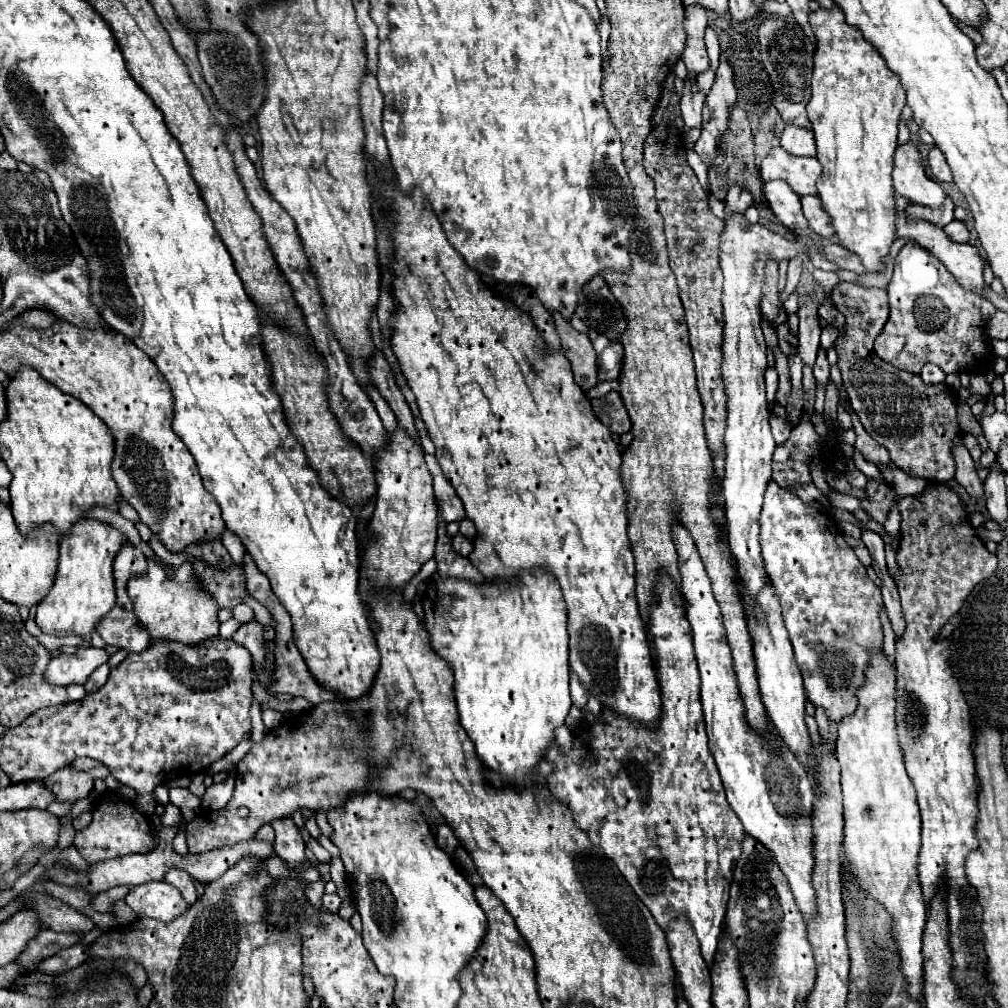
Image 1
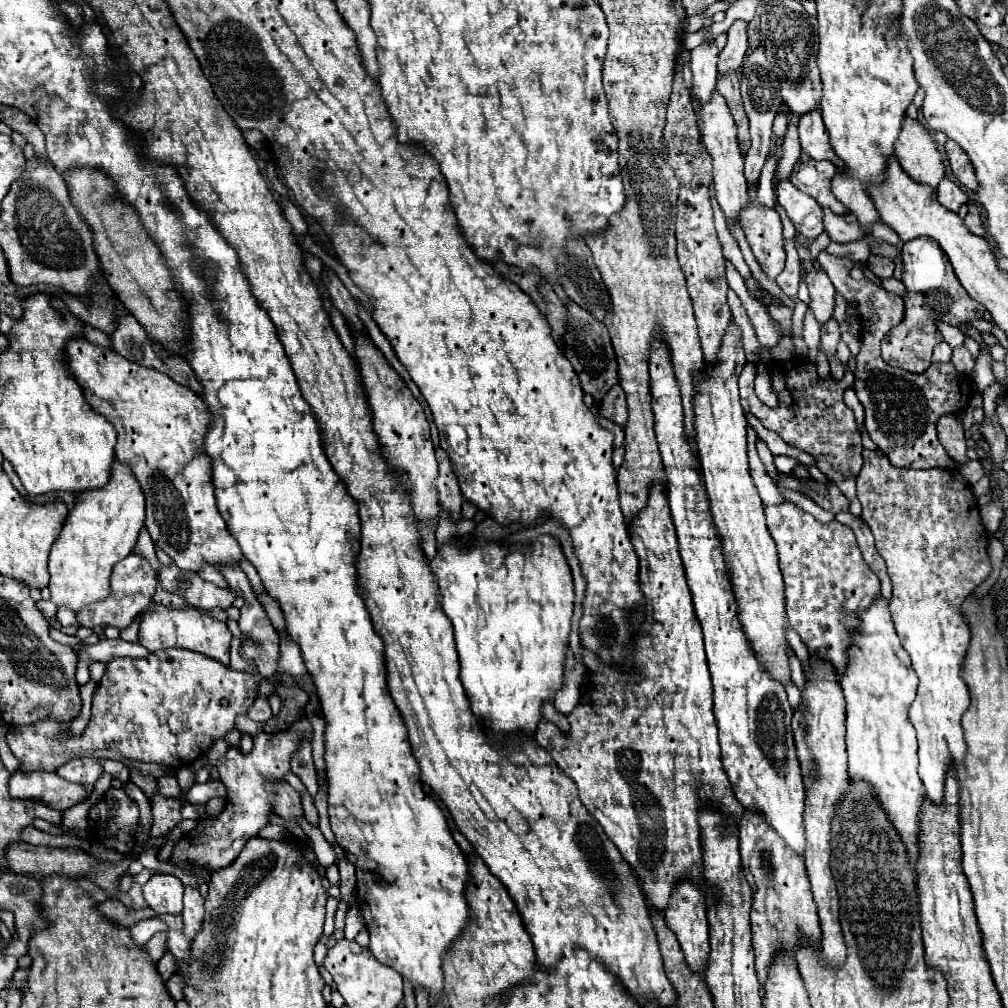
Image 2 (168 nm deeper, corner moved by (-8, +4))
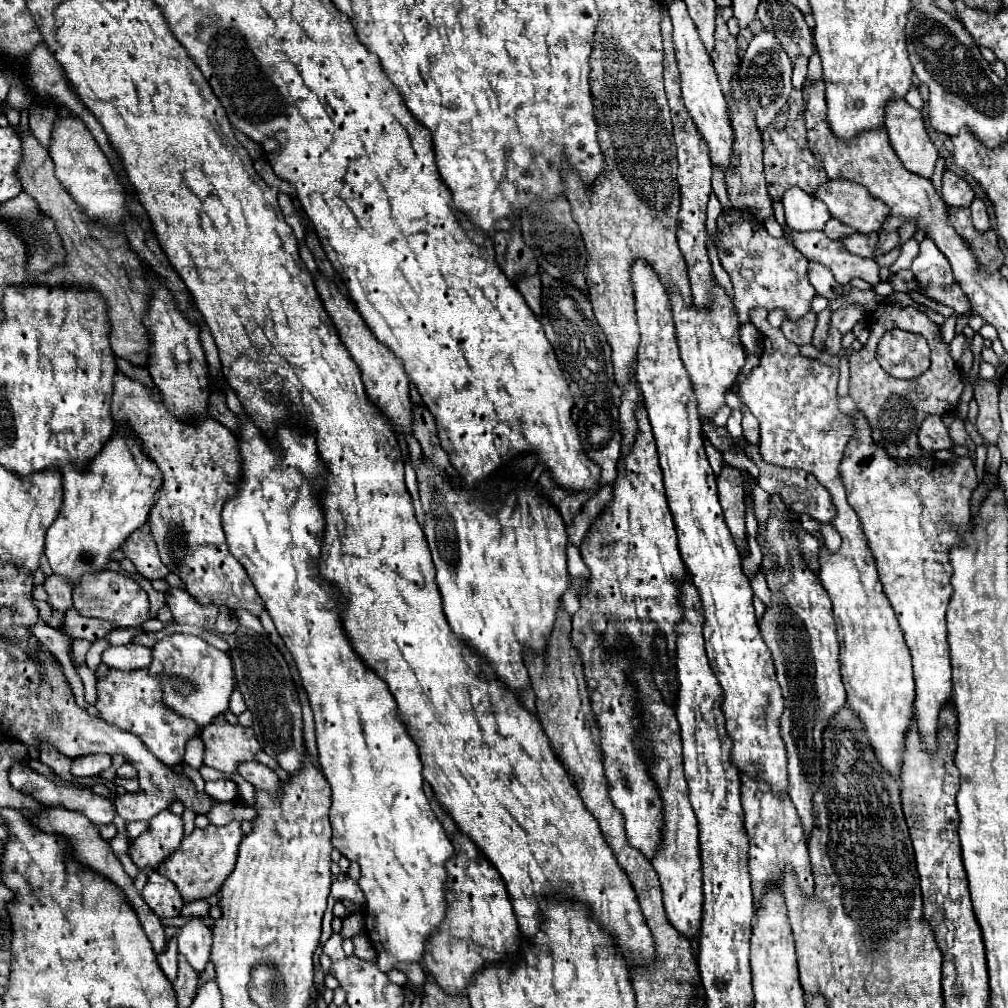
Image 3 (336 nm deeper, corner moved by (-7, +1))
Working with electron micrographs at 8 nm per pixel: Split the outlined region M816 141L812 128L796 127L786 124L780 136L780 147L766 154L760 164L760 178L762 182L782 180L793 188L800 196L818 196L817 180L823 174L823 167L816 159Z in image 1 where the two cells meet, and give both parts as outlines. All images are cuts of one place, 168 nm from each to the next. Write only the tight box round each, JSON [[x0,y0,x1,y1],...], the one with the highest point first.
[[780,124,816,157],[759,146,823,196]]

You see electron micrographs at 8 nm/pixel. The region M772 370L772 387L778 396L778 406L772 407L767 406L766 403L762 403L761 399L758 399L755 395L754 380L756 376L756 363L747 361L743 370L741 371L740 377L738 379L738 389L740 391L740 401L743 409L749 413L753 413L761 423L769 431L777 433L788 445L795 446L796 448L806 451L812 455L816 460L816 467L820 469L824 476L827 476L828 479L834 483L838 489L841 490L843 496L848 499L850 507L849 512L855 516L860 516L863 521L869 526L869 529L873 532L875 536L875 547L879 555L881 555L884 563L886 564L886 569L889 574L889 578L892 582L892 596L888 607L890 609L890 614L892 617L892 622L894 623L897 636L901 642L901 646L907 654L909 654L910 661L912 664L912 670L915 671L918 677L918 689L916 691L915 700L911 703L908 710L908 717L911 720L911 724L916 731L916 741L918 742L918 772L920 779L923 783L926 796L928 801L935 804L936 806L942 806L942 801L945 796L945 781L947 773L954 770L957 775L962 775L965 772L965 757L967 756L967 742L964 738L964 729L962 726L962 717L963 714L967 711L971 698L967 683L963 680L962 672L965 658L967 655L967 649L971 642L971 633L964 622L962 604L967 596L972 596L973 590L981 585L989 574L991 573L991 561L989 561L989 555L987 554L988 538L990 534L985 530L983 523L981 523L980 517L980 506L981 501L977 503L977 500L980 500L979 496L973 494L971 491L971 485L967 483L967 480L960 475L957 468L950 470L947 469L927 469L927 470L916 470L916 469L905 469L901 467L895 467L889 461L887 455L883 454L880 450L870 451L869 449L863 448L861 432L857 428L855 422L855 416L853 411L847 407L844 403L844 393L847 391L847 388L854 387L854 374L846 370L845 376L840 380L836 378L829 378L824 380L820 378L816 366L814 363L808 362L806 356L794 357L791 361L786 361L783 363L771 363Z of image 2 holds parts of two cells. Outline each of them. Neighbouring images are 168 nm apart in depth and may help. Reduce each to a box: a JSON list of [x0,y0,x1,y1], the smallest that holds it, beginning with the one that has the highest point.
[[738,356,863,516],[856,448,993,806]]

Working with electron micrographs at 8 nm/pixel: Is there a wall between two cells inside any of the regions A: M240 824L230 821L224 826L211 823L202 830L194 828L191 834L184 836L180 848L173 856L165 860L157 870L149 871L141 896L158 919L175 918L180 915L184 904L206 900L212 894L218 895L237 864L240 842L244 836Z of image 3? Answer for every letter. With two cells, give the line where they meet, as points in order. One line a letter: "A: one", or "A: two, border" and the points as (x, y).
A: two, border (156, 870), (165, 875), (175, 885), (185, 903)

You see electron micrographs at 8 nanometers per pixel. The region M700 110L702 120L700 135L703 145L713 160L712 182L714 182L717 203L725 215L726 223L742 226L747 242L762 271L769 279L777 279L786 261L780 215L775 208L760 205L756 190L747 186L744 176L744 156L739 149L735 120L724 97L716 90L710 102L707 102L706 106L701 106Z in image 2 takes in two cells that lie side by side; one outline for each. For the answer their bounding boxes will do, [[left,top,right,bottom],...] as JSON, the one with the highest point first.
[[700,90,750,225],[741,188,786,280]]

